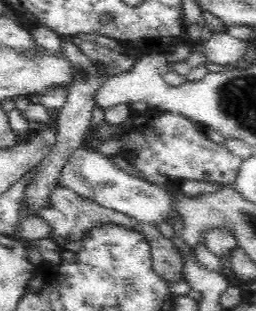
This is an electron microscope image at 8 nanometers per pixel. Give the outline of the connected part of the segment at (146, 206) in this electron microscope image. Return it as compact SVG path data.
M81 147L73 152L67 163L63 166L56 183L75 191L87 200L93 200L103 207L120 211L146 224L155 225L159 221L165 222L167 218L180 219L174 209L174 195L169 188L157 187L142 178L131 176L117 168L100 152Z

